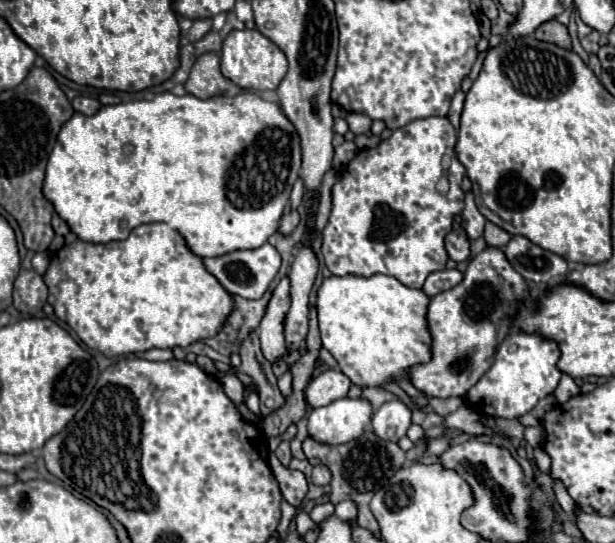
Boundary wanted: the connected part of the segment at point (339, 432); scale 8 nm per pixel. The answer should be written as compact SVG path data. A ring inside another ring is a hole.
M337 399L325 407L317 407L307 417L309 435L327 445L341 445L357 439L369 423L373 411L365 399Z

